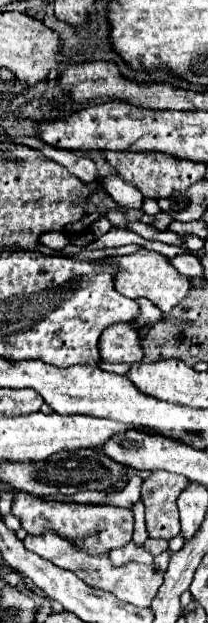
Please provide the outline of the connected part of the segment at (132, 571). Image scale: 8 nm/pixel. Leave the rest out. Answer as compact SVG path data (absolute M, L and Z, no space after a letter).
M48 531L44 535L28 535L24 539L24 547L36 555L40 555L42 559L68 569L72 573L76 573L78 577L82 577L82 581L86 581L90 587L94 589L102 589L102 591L110 591L112 595L116 595L120 601L132 603L136 607L150 607L158 587L162 585L162 575L156 571L154 565L142 565L142 563L126 563L122 567L114 567L108 559L108 555L100 555L100 557L92 557L84 551L78 551L72 543L68 543L64 537Z

